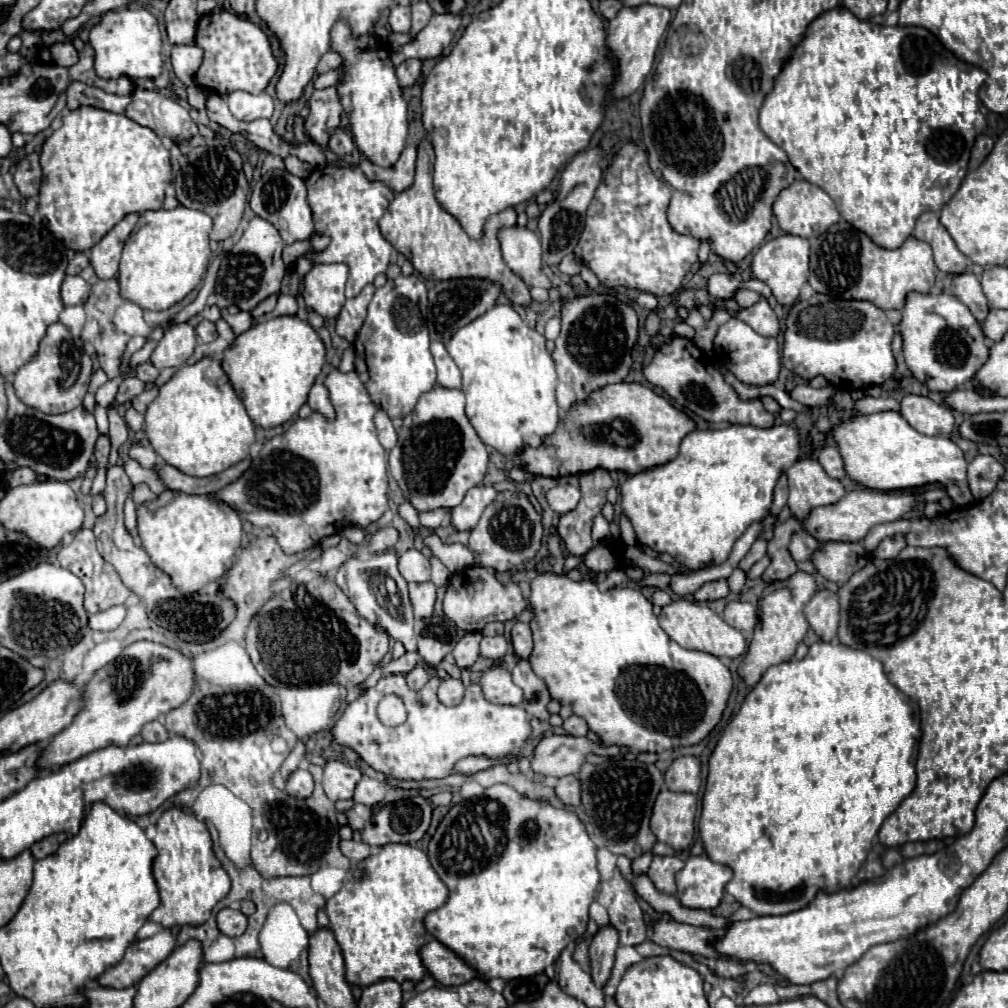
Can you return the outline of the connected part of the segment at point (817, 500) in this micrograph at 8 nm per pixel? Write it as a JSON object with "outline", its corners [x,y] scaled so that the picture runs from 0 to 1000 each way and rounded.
{"outline":[[[810,454],[792,456],[780,466],[784,494],[782,502],[790,514],[798,514],[806,504],[829,500],[839,486],[833,476],[823,474]]]}

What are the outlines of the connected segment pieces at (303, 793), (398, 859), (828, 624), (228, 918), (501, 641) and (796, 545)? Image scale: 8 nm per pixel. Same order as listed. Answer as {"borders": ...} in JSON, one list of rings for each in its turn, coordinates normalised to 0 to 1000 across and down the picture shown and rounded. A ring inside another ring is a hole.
{"borders":[[[[294,764],[286,776],[284,776],[284,786],[292,792],[306,792],[312,786],[312,774],[306,764]]],[[[383,837],[377,845],[349,857],[341,871],[339,883],[323,893],[323,907],[327,911],[327,921],[333,929],[333,935],[339,940],[343,954],[343,972],[349,978],[367,978],[377,972],[409,972],[417,974],[423,968],[423,960],[417,950],[417,940],[425,935],[425,925],[421,921],[421,909],[444,893],[444,881],[431,865],[423,845],[407,837]]],[[[813,585],[800,599],[798,609],[802,619],[815,635],[829,635],[831,631],[831,615],[833,615],[833,595],[825,585]]],[[[222,901],[216,905],[216,921],[220,927],[228,929],[228,931],[234,931],[234,929],[240,929],[242,927],[242,921],[246,919],[246,911],[236,905],[236,903],[230,903],[230,901]]],[[[490,631],[490,633],[480,633],[476,637],[476,649],[480,653],[488,653],[488,655],[494,655],[502,649],[504,645],[504,637],[500,631]]],[[[800,528],[788,530],[788,534],[786,534],[786,538],[784,538],[784,548],[786,548],[786,554],[788,554],[790,558],[804,556],[812,544],[813,544],[813,538],[812,538],[810,534],[802,532]]]]}

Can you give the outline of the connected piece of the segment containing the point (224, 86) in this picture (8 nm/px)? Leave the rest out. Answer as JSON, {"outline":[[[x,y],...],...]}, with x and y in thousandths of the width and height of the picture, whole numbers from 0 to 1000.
{"outline":[[[218,8],[200,16],[196,22],[192,44],[202,50],[200,63],[192,77],[194,85],[210,89],[218,95],[234,89],[258,93],[264,89],[266,81],[276,71],[276,58],[272,56],[272,50],[264,32],[256,24],[232,12],[224,12]]]}

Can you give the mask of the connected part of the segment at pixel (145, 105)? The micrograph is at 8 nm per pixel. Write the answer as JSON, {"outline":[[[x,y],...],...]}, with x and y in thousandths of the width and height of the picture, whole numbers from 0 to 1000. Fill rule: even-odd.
{"outline":[[[133,89],[131,101],[123,113],[139,125],[153,129],[159,137],[169,137],[173,141],[188,139],[196,133],[196,125],[187,109],[181,107],[175,97],[157,91]]]}

